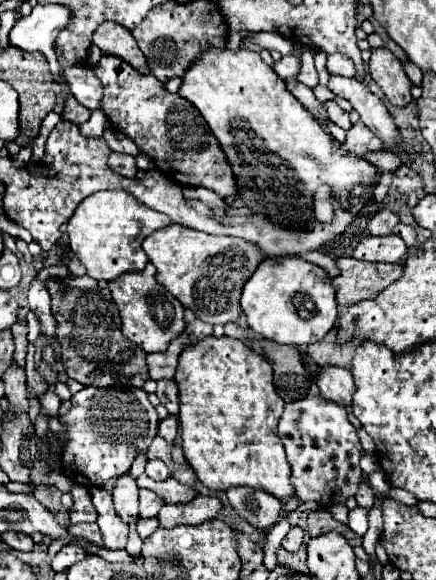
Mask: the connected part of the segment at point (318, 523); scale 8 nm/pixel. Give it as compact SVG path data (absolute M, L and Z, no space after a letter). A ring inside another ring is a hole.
M326 509L312 511L312 513L308 515L308 533L310 533L312 537L316 537L316 535L322 535L322 533L328 533L328 531L336 531L336 533L348 537L352 547L360 547L360 545L362 545L362 537L358 537L348 525L336 521L336 519L330 515L330 511L326 511Z

